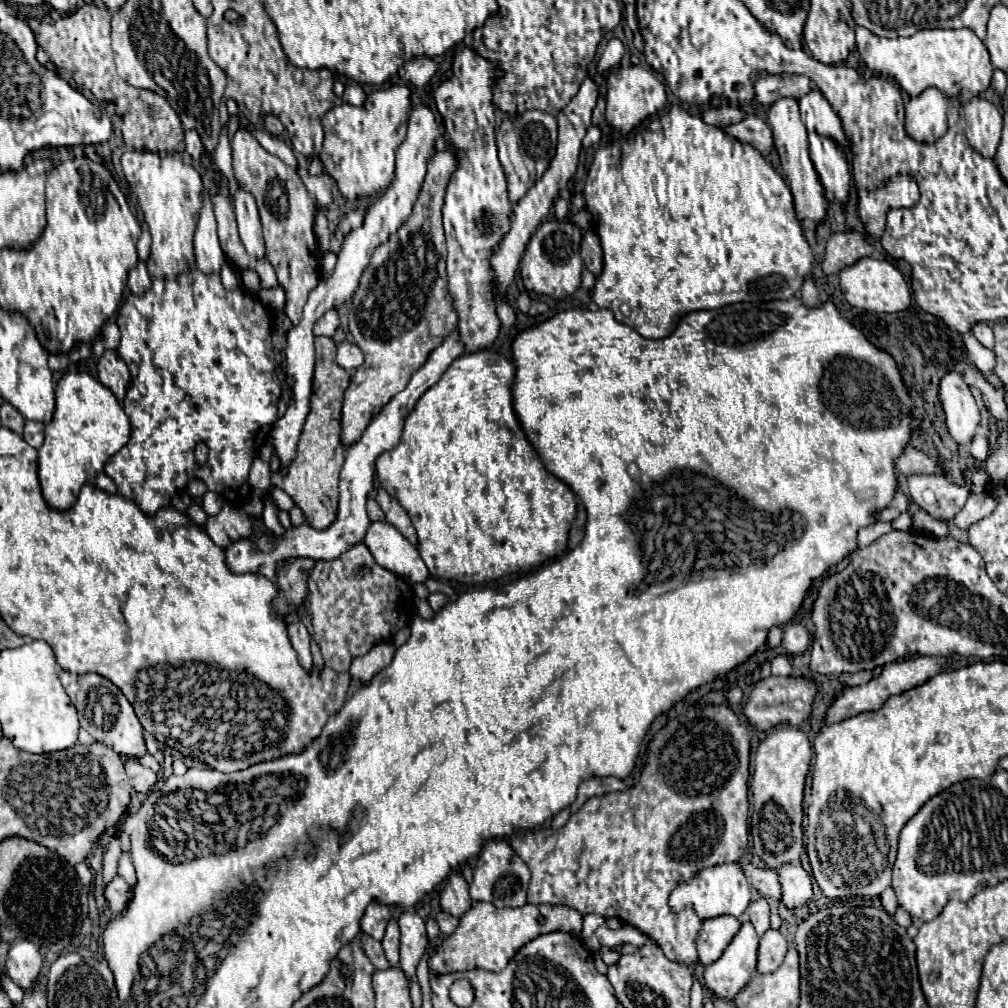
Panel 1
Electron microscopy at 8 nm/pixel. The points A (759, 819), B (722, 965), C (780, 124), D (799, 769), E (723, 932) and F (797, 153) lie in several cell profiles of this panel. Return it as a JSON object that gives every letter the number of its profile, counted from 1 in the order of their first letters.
{"A":1,"B":2,"C":3,"D":1,"E":4,"F":3}

